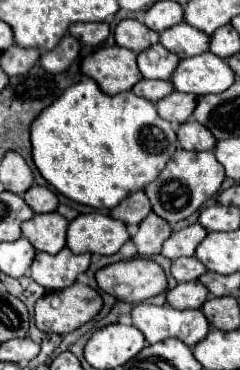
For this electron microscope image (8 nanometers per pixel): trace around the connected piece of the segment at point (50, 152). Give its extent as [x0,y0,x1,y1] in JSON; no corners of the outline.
[31,79,175,209]

